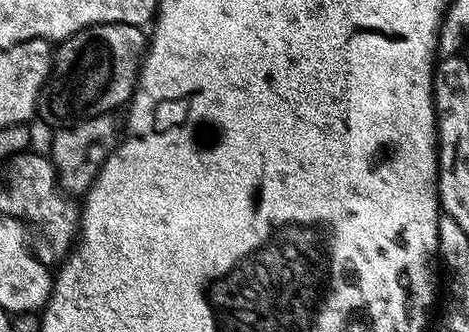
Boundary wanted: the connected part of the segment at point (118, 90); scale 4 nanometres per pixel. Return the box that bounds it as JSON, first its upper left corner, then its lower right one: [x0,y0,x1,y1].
[38,22,145,128]

